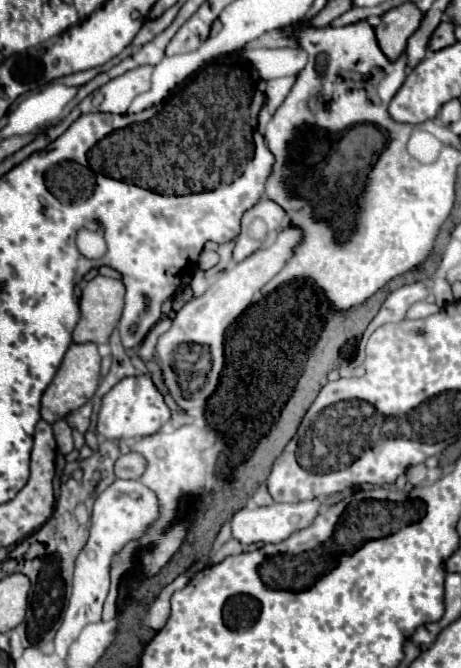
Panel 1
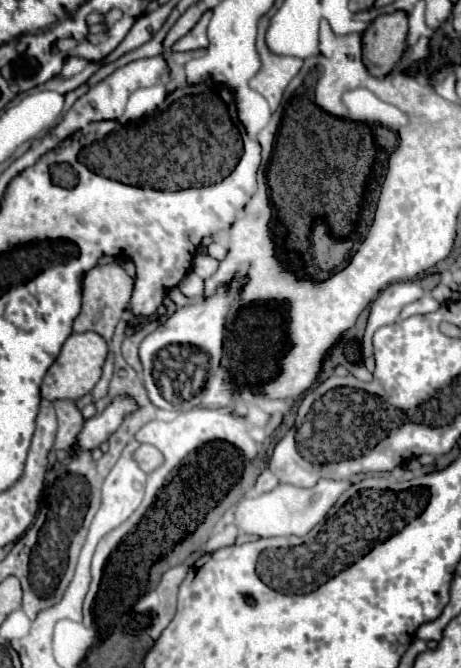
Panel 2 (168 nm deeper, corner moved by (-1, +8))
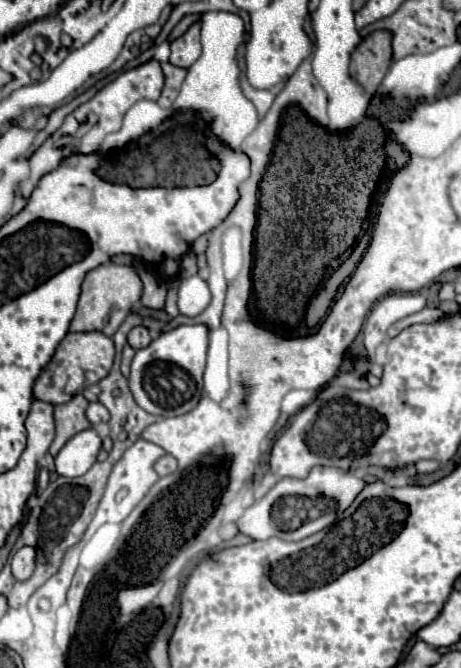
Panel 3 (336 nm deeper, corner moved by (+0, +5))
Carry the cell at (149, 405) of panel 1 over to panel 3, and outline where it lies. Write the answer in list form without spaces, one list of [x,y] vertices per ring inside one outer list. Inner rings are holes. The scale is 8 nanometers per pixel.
[[[84,429],[76,433],[56,455],[56,471],[64,477],[84,475],[96,461],[102,449],[102,437],[96,429]]]

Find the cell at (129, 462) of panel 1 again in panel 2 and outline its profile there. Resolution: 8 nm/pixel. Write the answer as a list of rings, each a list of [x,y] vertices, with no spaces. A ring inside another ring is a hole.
[[[141,444],[137,454],[135,454],[135,458],[137,458],[141,470],[145,470],[145,472],[157,470],[163,464],[163,460],[165,460],[163,454],[155,446],[151,446],[151,444]]]

